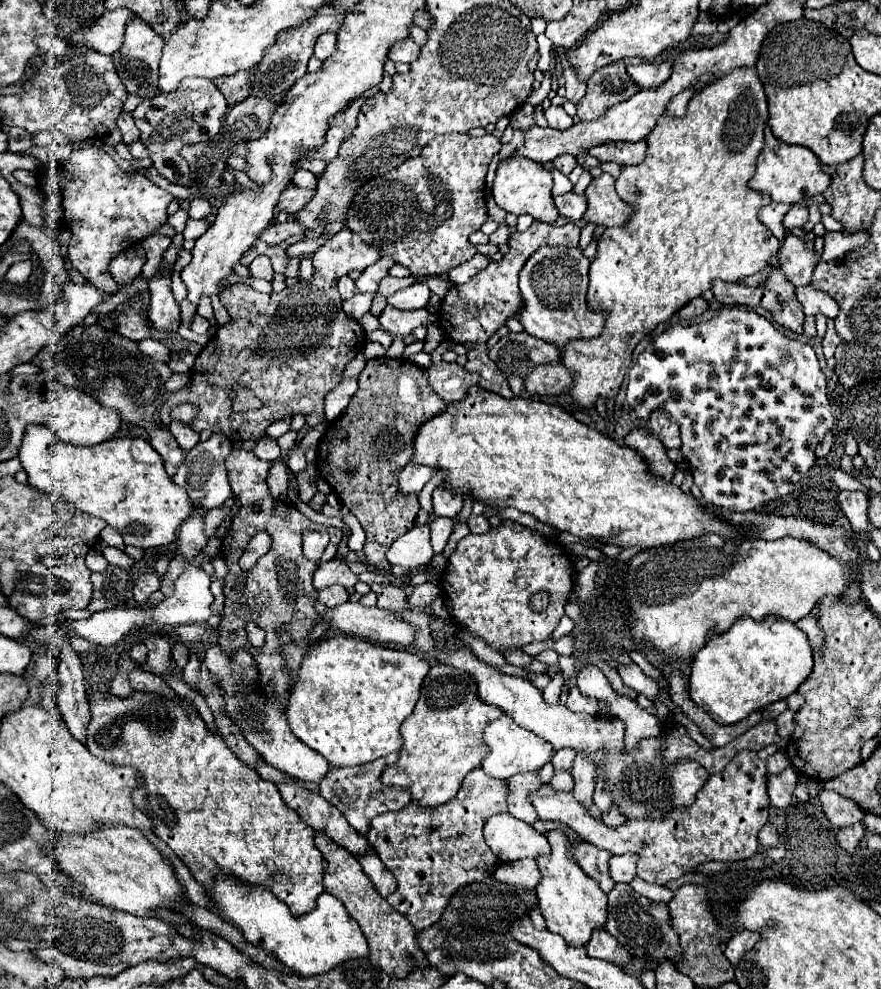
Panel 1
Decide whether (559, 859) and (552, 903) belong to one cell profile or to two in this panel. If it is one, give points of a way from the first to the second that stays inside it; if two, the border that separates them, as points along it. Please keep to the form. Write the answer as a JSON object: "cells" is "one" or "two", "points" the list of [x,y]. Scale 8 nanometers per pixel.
{"cells":"one","points":[[555,884]]}

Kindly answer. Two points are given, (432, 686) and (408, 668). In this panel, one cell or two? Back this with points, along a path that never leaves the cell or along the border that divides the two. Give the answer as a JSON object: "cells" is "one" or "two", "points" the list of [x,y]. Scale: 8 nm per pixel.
{"cells":"two","points":[[399,752],[404,745],[403,736],[400,732],[401,725],[413,714],[415,705],[420,697],[421,685],[429,674],[432,663]]}

